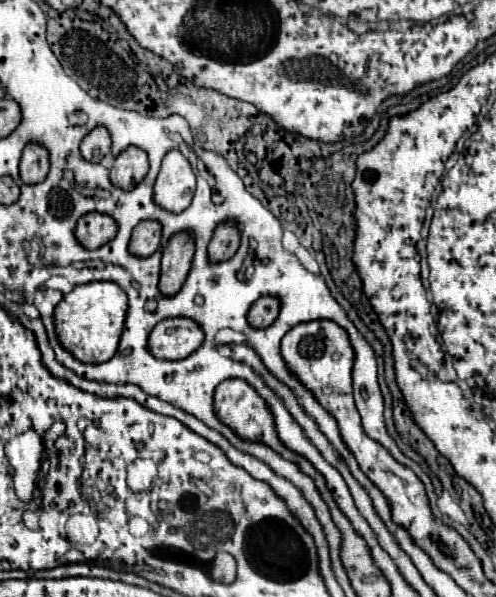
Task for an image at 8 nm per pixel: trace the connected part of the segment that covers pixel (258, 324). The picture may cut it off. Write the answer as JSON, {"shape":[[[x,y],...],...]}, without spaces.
{"shape":[[[260,297],[248,311],[248,323],[254,329],[266,329],[274,323],[280,311],[280,301],[276,297]]]}

